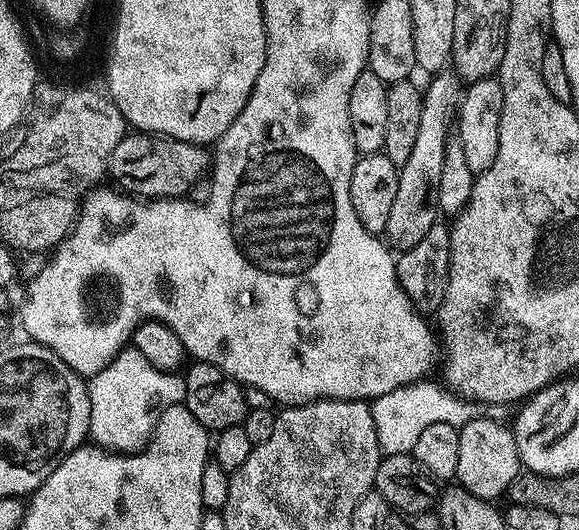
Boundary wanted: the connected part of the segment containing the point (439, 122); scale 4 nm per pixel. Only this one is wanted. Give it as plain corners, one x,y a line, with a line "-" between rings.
444,69
432,74
430,79
431,84
423,91
421,130
417,132
417,142
413,145
409,161
399,168
397,198
389,212
389,225
385,232
390,246
400,252
417,245
417,241
421,241
421,237
425,237
425,233
429,233
429,229
433,229
440,218
437,185
441,185
441,169
445,166
447,145
457,123
465,90
464,80
454,69

